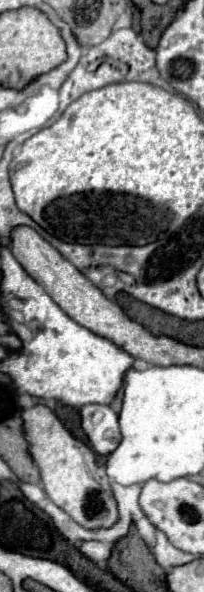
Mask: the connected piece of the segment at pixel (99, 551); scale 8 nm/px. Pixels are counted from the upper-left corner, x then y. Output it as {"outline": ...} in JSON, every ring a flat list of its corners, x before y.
{"outline":[[82,542,80,552,90,560,102,564,102,562,108,562,108,558,112,556,112,546,104,542]]}

